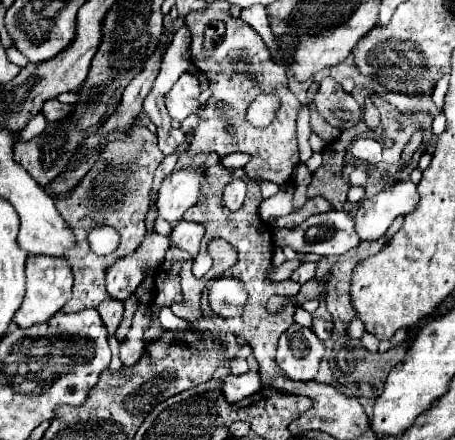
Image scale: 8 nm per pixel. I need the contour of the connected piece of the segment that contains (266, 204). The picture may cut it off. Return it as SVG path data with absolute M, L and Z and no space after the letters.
M287 183L285 187L281 187L281 191L269 199L263 199L261 207L259 207L259 215L261 219L267 223L269 217L283 217L287 213L293 211L293 193L295 193L295 185Z

